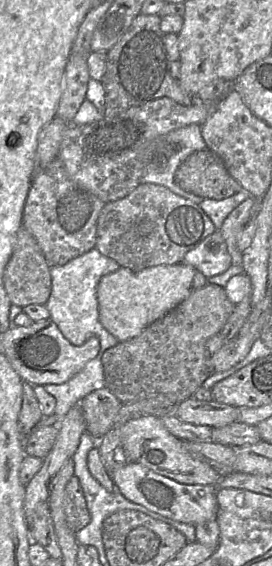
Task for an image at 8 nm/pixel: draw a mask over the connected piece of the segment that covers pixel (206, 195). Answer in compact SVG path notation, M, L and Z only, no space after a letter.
M208 148L193 153L181 164L175 174L175 182L181 189L203 199L226 199L243 189L229 174L223 161Z

